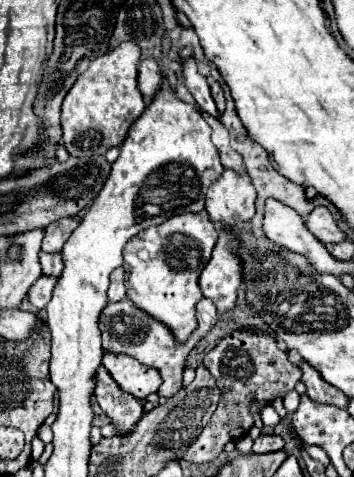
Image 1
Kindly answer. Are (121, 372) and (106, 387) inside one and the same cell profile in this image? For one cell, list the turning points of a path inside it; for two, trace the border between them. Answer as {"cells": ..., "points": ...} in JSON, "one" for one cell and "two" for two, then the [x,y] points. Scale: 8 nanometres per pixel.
{"cells":"two","points":[[102,365],[106,367],[114,382],[124,392],[141,400]]}

